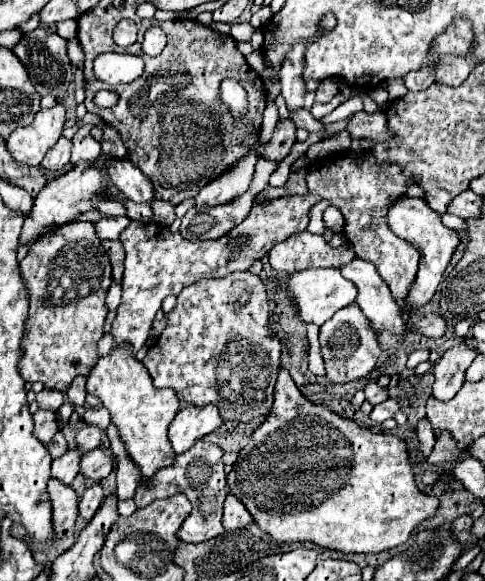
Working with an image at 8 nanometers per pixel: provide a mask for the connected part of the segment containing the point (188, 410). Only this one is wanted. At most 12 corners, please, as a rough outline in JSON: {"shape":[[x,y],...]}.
{"shape":[[213,404],[185,406],[169,424],[175,454],[183,454],[225,420]]}

